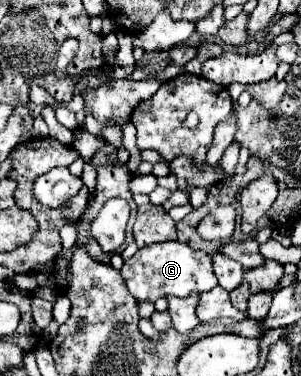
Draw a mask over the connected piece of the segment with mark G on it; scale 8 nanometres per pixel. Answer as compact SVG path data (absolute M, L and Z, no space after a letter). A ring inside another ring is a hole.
M172 240L162 244L150 244L146 248L140 248L132 258L124 260L122 266L122 278L126 280L126 286L130 294L138 302L156 302L158 298L166 298L170 294L178 298L186 298L192 290L208 292L210 288L218 286L218 280L212 272L212 258L210 254L202 250L192 250L190 246Z

